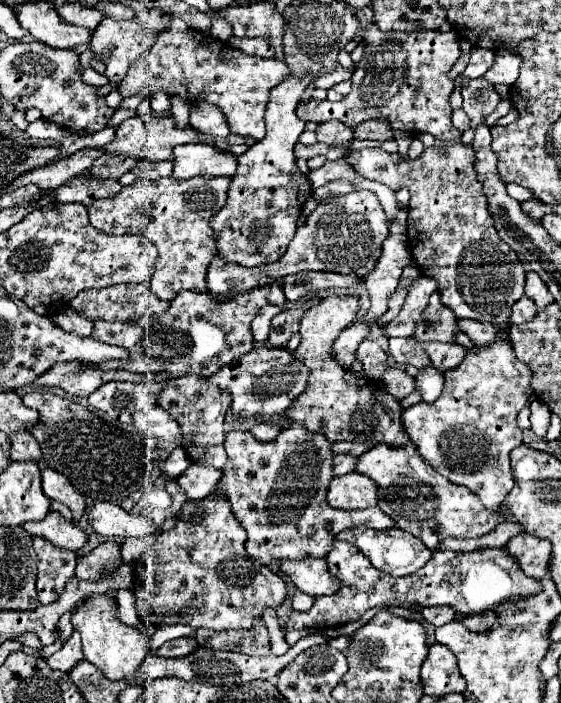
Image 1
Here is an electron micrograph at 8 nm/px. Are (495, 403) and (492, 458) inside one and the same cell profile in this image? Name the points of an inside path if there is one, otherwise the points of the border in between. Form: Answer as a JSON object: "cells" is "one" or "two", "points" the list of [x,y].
{"cells":"one","points":[[480,436]]}

